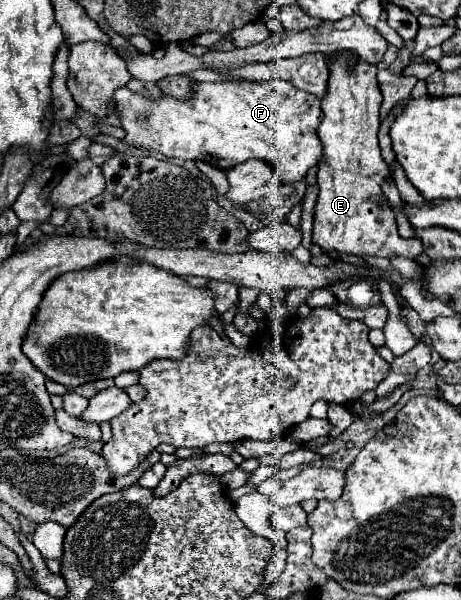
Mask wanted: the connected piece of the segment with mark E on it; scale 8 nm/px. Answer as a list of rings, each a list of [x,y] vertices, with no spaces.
[[[346,58],[332,60],[330,66],[330,80],[328,80],[328,94],[322,100],[324,120],[318,128],[318,136],[324,146],[324,160],[318,166],[318,202],[316,202],[316,214],[314,214],[314,234],[312,240],[316,246],[322,248],[322,252],[340,252],[340,254],[356,254],[356,256],[404,256],[404,258],[418,258],[424,254],[420,238],[402,238],[398,234],[398,224],[394,218],[394,212],[388,210],[390,202],[382,192],[382,184],[390,180],[390,168],[382,158],[380,146],[378,146],[378,126],[380,126],[380,104],[382,94],[376,80],[376,66],[370,66],[362,60],[358,64],[348,68]]]

